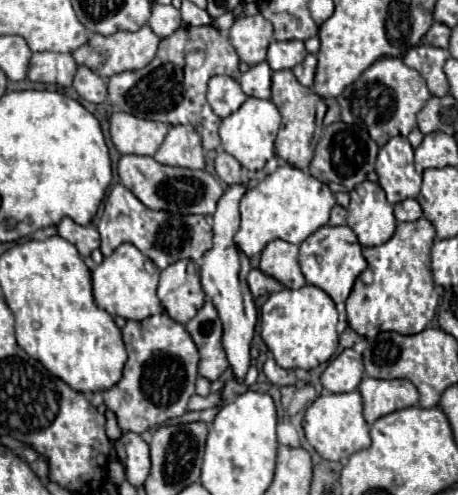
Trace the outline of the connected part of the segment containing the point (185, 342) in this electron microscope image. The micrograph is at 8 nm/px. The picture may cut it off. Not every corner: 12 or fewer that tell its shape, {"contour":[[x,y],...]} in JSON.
{"contour":[[167,312],[127,320],[127,364],[103,392],[121,432],[179,418],[199,352]]}

